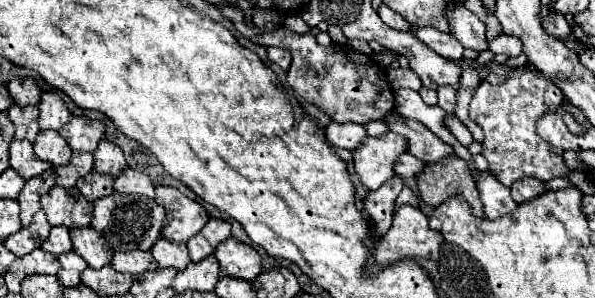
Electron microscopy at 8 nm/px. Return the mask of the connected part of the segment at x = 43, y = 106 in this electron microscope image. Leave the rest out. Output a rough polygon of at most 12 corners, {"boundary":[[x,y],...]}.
{"boundary":[[59,93],[41,95],[41,131],[59,131],[71,119]]}

